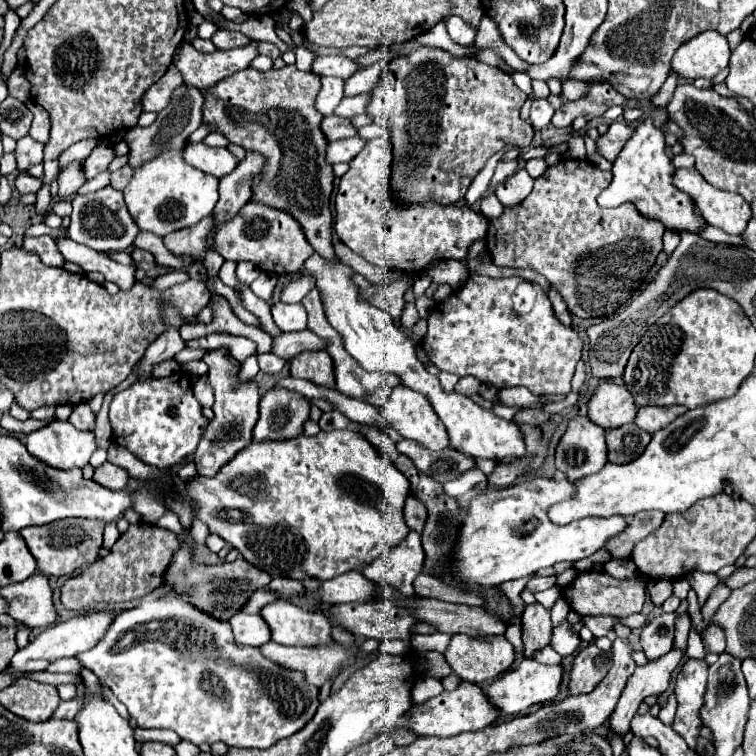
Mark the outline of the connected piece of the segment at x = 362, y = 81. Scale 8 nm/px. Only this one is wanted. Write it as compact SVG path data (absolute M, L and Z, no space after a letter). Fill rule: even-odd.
M376 62L372 66L368 66L368 68L358 70L354 76L350 76L345 81L344 96L353 97L360 94L370 94L378 82L380 82L384 66L386 66L386 62Z

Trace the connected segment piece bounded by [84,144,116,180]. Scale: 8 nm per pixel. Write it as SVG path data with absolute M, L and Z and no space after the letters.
M96 146L92 150L92 154L84 160L84 170L86 170L86 178L94 178L96 174L104 172L108 168L108 164L112 162L112 158L116 158L114 148L112 146Z

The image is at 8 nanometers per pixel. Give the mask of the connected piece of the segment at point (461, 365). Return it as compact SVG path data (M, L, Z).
M472 274L466 284L454 290L444 302L438 302L428 316L428 332L424 336L424 352L440 370L456 376L474 376L496 388L526 386L534 394L568 394L576 364L582 352L582 340L572 328L558 322L552 304L536 283L522 278L490 278Z

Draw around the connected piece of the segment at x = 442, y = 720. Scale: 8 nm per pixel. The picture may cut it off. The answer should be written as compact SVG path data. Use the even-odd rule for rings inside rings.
M462 682L460 688L452 692L442 692L424 704L416 704L408 710L408 714L398 718L398 726L408 726L414 730L418 736L456 736L462 732L476 732L486 726L490 726L496 720L496 710L488 706L488 698L484 698L484 690L478 684L472 682Z

